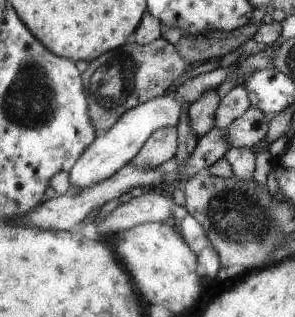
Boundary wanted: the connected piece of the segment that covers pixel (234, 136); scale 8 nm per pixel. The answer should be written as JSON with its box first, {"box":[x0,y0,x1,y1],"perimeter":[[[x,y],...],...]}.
{"box":[225,106,271,148],"perimeter":[[[251,106],[242,117],[236,118],[225,129],[226,139],[231,147],[255,148],[259,142],[264,140],[271,119],[271,115]]]}

